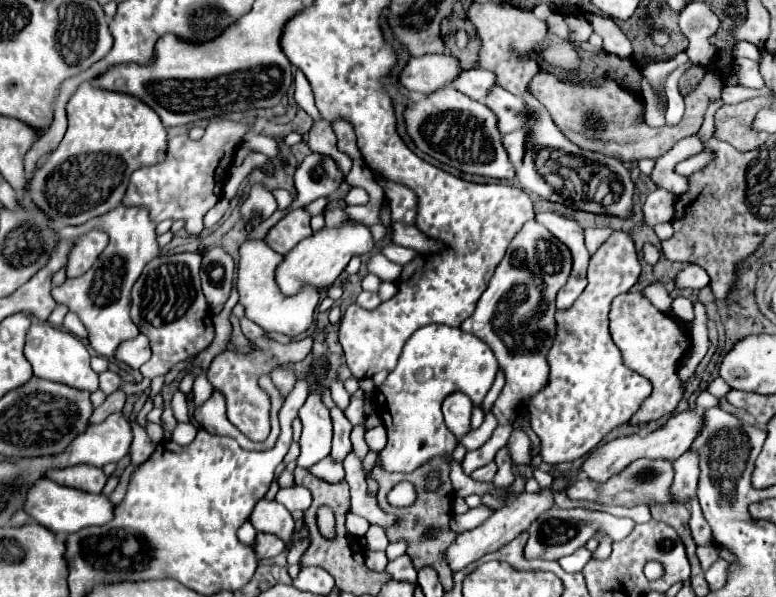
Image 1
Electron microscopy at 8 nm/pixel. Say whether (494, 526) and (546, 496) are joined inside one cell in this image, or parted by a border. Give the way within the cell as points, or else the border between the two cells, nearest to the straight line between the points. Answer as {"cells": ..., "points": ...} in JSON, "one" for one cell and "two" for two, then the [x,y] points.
{"cells":"one","points":[[520,512]]}

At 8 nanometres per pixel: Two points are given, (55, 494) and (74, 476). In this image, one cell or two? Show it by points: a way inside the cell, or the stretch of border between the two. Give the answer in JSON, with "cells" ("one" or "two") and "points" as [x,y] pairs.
{"cells":"two","points":[[46,476],[49,479],[55,481],[55,483],[58,483],[59,485],[64,485],[75,489],[82,489],[88,491],[89,493],[102,493]]}

